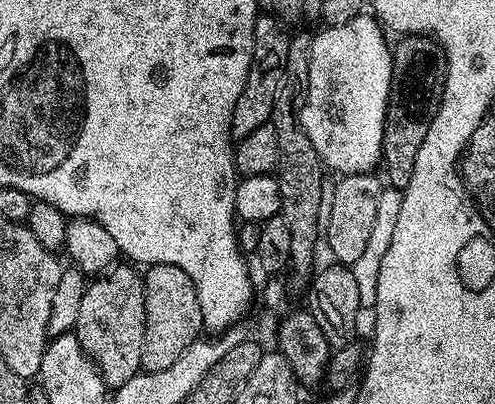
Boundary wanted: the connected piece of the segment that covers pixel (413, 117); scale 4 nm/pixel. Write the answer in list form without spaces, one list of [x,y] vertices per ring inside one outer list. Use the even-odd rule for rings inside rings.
[[[411,34],[400,39],[393,51],[393,83],[389,89],[389,111],[385,113],[385,131],[381,162],[385,166],[384,177],[389,177],[388,185],[404,188],[409,185],[409,177],[415,168],[415,156],[423,148],[423,139],[427,137],[427,128],[439,104],[445,87],[445,56],[432,37],[423,34]]]

